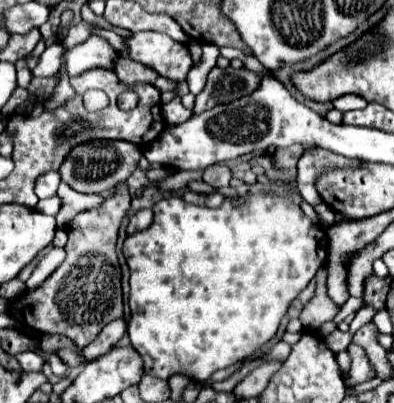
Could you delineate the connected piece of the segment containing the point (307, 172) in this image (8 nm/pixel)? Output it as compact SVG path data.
M310 150L308 154L304 154L298 162L298 190L300 190L300 196L316 206L320 204L320 196L316 194L316 188L314 188L314 182L316 178L326 170L326 168L336 168L336 166L358 166L360 160L354 160L354 158L344 158L344 156L338 156L338 154L332 154L328 150Z

